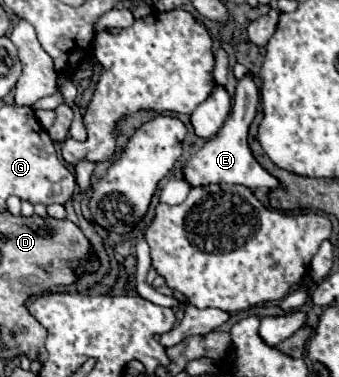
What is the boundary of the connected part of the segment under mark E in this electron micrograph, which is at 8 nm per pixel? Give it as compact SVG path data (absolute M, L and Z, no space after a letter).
M246 73L238 85L236 85L236 93L234 93L234 105L232 111L222 127L222 131L218 131L214 135L214 139L208 139L204 143L204 147L194 153L184 165L182 165L182 177L186 179L186 183L190 187L198 187L198 185L212 185L212 183L236 183L236 185L246 185L250 189L254 187L264 187L264 189L274 189L278 187L278 181L254 159L250 147L248 147L248 125L252 123L256 109L258 109L258 101L260 101L260 91L256 87L254 75Z

